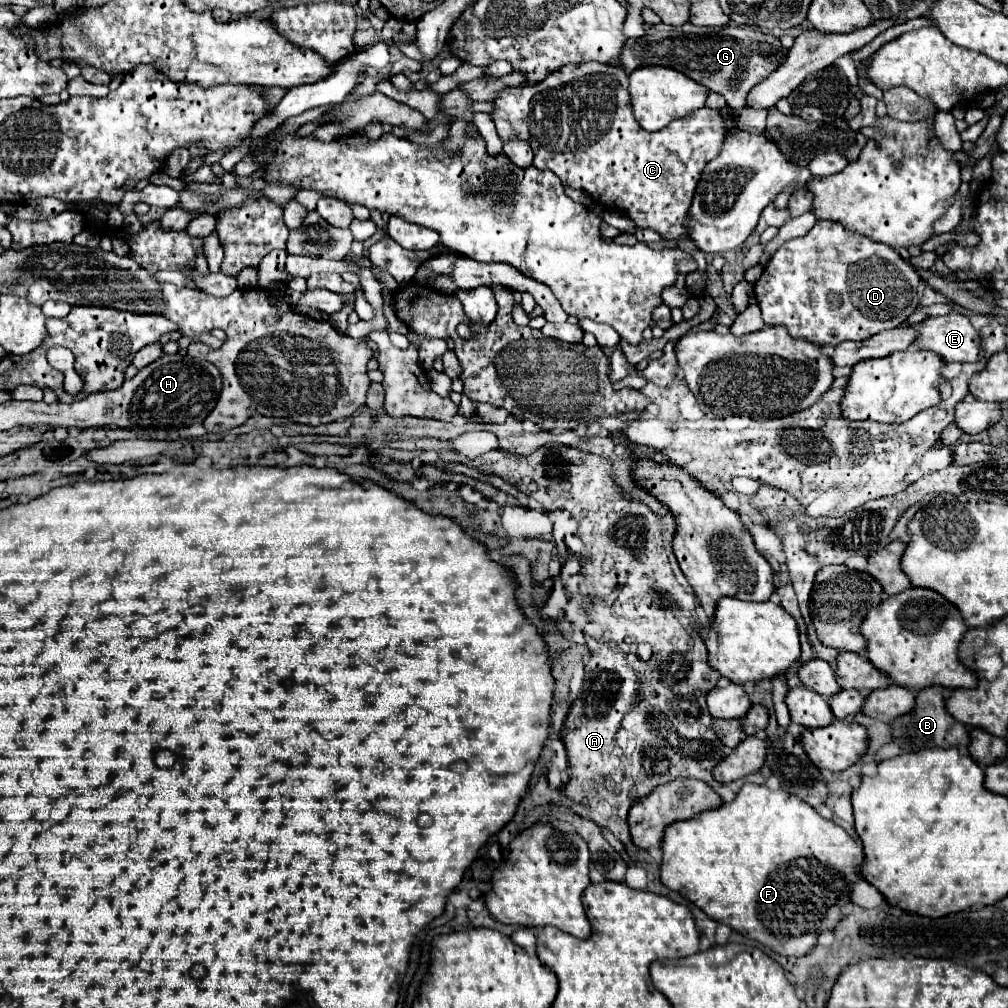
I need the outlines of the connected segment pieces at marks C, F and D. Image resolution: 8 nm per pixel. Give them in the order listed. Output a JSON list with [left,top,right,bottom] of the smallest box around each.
[[490,63,728,239],[660,783,862,957],[754,221,920,345]]

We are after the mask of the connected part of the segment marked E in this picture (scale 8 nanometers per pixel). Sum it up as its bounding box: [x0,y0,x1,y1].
[914,311,984,363]

